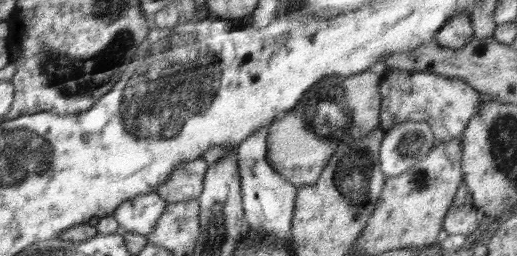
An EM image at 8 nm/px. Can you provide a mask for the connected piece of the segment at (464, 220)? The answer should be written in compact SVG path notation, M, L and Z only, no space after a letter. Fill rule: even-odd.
M465 182L457 188L457 194L453 198L445 218L443 229L450 234L470 235L480 225L481 213L475 208L473 198Z

